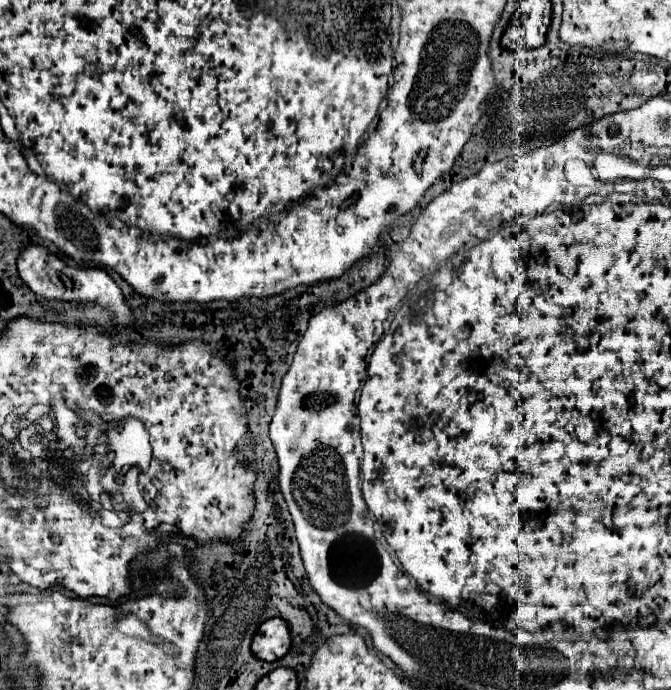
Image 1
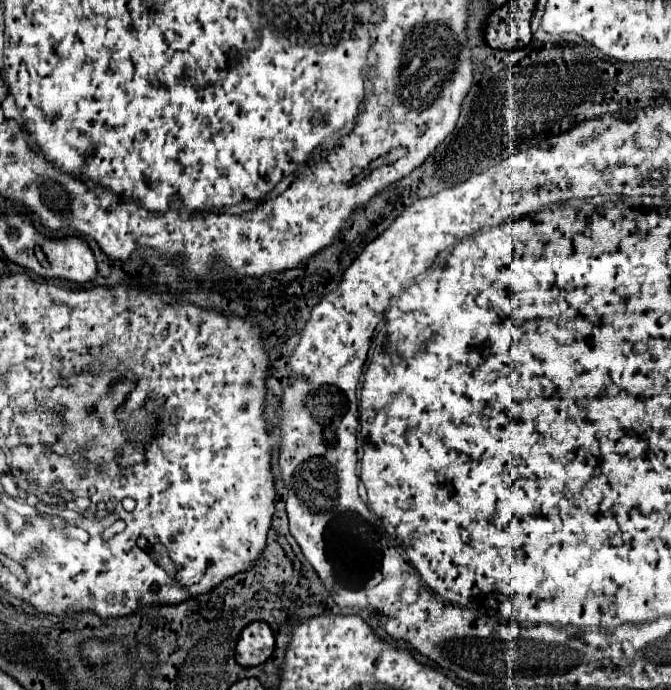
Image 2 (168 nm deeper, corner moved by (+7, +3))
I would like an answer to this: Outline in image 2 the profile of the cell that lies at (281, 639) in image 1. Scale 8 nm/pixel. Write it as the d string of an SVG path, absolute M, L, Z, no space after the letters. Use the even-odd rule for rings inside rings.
M254 621L248 625L236 645L236 661L244 667L264 663L274 651L274 633L266 621Z

